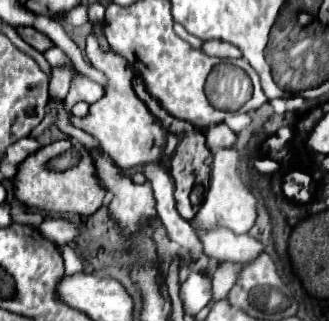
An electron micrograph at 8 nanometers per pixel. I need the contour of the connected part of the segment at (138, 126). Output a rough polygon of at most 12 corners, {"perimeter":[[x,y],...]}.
{"perimeter":[[91,33],[86,55],[110,85],[72,125],[118,167],[164,155],[166,133],[132,89],[132,69]]}

